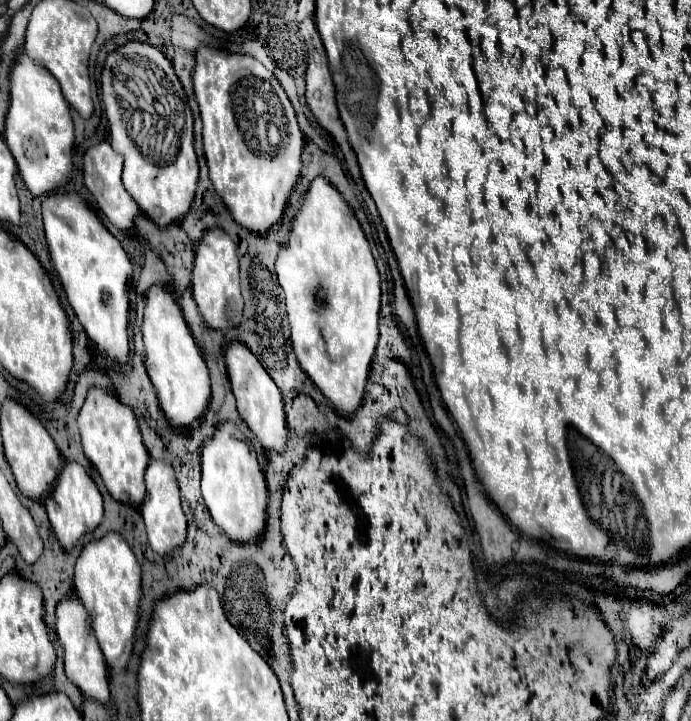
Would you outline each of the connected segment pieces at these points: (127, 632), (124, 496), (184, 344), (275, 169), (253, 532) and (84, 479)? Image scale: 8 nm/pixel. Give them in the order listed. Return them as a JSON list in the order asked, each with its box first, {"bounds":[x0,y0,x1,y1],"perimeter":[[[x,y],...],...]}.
[{"bounds":[74,532,142,670],"perimeter":[[[108,532],[104,538],[92,540],[82,548],[76,560],[74,588],[76,596],[82,600],[92,618],[92,628],[108,666],[124,670],[132,652],[134,628],[138,622],[138,602],[142,592],[140,564],[136,562],[128,542],[118,532]]]},{"bounds":[78,388,150,506],"perimeter":[[[90,388],[86,402],[78,414],[78,430],[82,436],[82,448],[86,458],[98,468],[104,486],[118,502],[140,506],[146,494],[144,472],[150,460],[146,446],[142,444],[142,436],[138,430],[138,422],[134,410],[122,404],[112,392],[104,388]]]},{"bounds":[142,286,210,426],"perimeter":[[[152,286],[146,294],[146,310],[142,322],[142,336],[146,346],[146,370],[156,388],[160,408],[172,426],[192,426],[208,406],[210,380],[208,368],[196,346],[180,306],[164,286]]]},{"bounds":[194,46,304,232],"perimeter":[[[200,46],[200,50],[196,50],[194,92],[204,122],[204,152],[216,192],[240,226],[252,232],[268,232],[272,224],[282,218],[288,194],[298,182],[304,146],[304,134],[298,128],[294,108],[284,94],[284,88],[256,58],[232,54],[214,46]]]},{"bounds":[202,422,266,542],"perimeter":[[[234,422],[216,426],[214,434],[206,438],[202,450],[202,496],[214,522],[234,542],[256,540],[266,524],[266,480],[260,470],[256,452],[246,442],[244,434]]]},{"bounds":[44,462,104,550],"perimeter":[[[66,462],[60,476],[58,476],[58,484],[54,486],[54,492],[50,492],[44,498],[44,506],[50,518],[50,524],[56,532],[56,538],[60,540],[60,544],[64,546],[64,550],[70,550],[76,540],[86,534],[92,532],[104,514],[102,508],[102,494],[98,490],[98,486],[94,484],[94,480],[90,478],[90,474],[86,472],[84,466],[80,466],[78,462]]]}]

